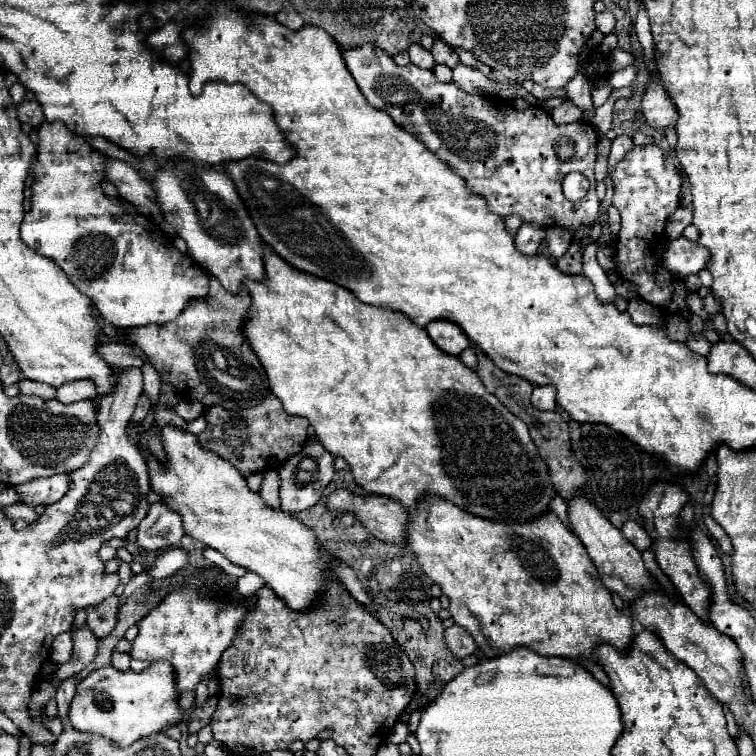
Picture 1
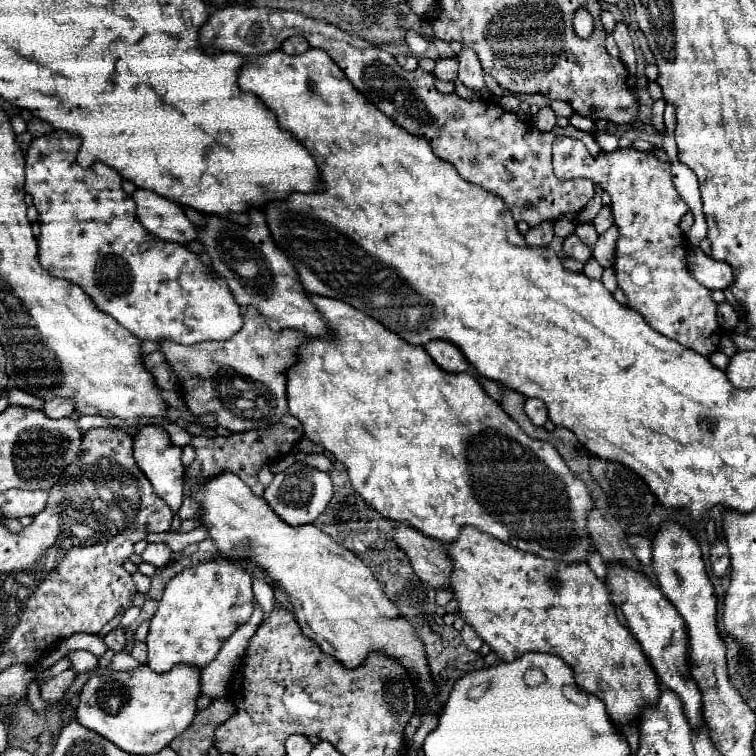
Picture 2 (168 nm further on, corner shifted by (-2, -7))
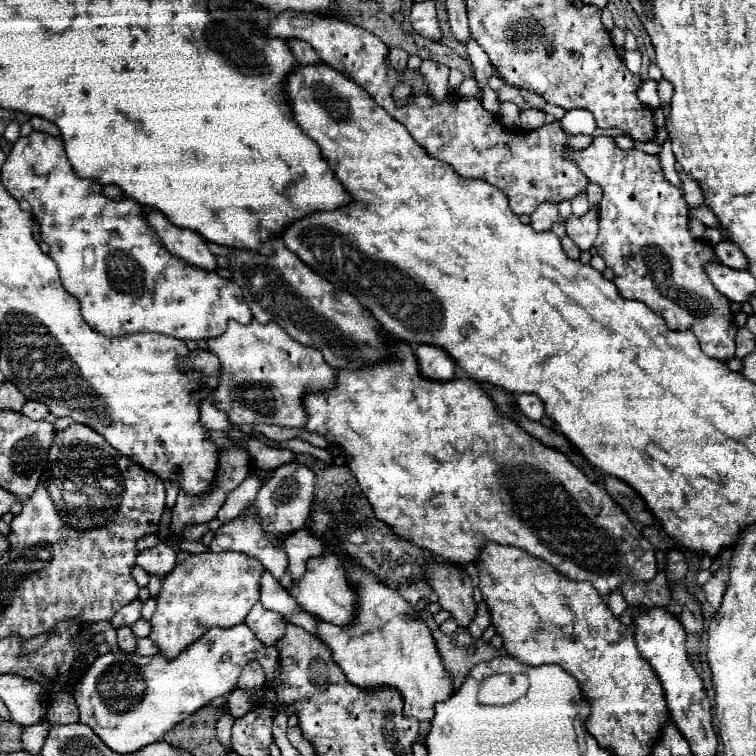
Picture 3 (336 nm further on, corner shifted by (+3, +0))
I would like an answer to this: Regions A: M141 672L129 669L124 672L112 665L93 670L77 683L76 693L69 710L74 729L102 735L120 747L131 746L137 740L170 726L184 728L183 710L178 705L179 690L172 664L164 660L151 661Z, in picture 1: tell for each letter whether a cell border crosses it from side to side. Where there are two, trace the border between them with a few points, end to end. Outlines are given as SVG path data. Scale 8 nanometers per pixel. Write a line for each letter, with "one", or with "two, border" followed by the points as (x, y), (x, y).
A: one

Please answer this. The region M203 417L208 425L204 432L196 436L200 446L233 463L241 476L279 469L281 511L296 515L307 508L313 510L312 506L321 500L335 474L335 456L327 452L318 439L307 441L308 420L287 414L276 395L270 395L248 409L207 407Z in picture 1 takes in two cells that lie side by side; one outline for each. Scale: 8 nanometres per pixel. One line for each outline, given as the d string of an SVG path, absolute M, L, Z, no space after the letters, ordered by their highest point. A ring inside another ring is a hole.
M270 395L268 399L248 409L226 410L218 406L207 407L203 417L208 425L204 432L196 436L200 446L233 463L244 477L256 472L265 473L279 469L280 465L300 453L302 447L308 443L308 420L287 414L282 401L276 395Z
M314 438L302 447L300 453L291 456L284 464L280 465L279 503L281 511L296 515L307 508L313 510L312 506L318 504L327 488L326 486L334 477L334 460L335 456L327 452L324 446L319 444L319 440Z

